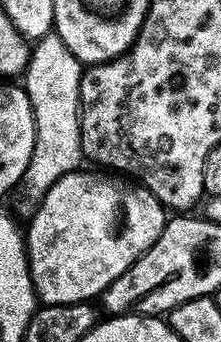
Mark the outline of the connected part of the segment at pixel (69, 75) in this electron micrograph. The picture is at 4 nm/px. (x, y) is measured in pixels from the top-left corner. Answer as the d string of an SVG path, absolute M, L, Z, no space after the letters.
M52 30L32 47L28 68L23 75L23 88L28 92L36 122L35 148L28 161L27 172L21 181L21 198L16 215L23 220L33 217L51 184L63 175L78 169L83 160L81 153L81 75L83 64Z

